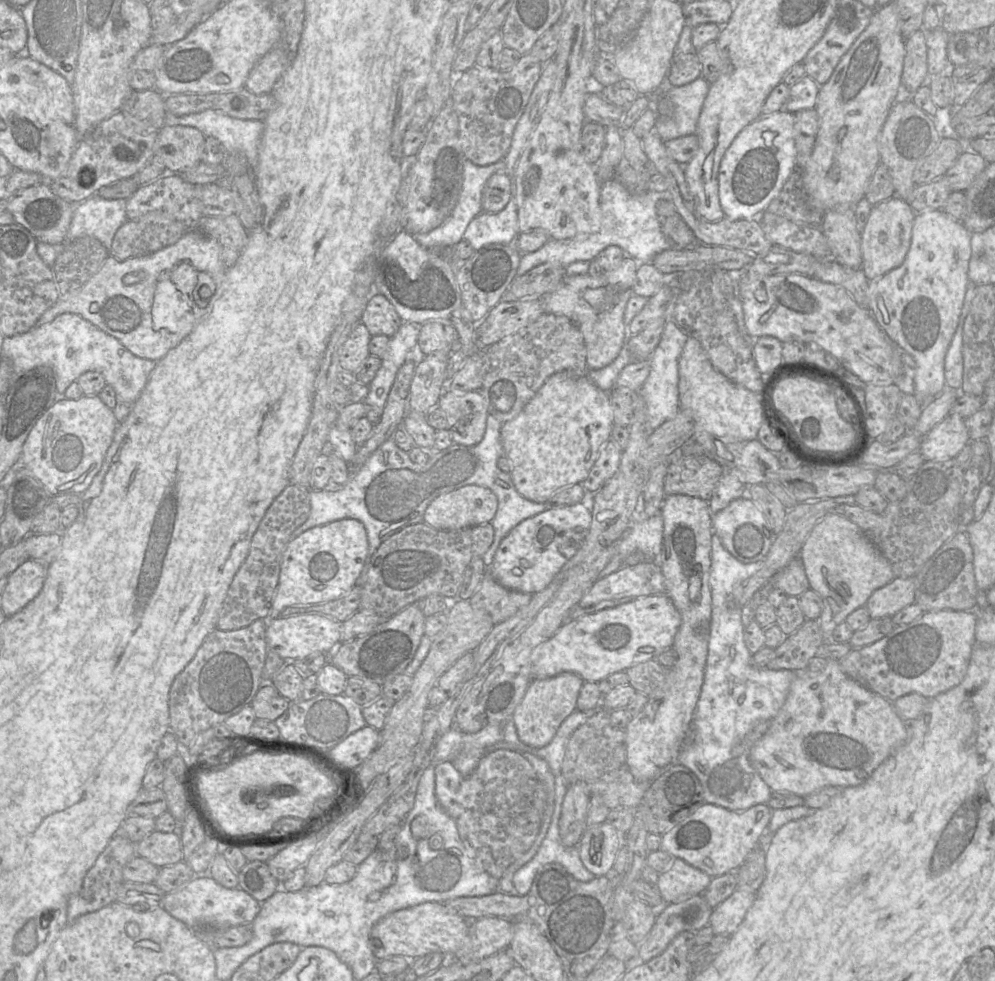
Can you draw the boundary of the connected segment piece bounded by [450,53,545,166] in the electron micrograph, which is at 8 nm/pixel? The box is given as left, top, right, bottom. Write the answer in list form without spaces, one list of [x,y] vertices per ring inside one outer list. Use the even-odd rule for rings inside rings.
[[[528,53],[509,70],[500,71],[477,65],[459,74],[452,86],[450,102],[459,122],[459,140],[466,159],[486,166],[504,159],[545,63]]]

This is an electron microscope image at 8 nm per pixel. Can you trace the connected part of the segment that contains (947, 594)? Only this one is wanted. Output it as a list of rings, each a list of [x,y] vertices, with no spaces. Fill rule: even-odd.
[[[961,528],[946,541],[914,575],[915,602],[924,612],[935,610],[974,611],[978,587],[974,575],[973,549]]]

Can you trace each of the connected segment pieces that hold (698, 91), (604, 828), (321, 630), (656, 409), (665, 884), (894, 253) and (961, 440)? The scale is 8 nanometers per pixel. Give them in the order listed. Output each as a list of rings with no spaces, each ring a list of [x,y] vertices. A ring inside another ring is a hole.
[[[697,78],[684,86],[672,86],[666,96],[672,101],[672,115],[657,115],[654,132],[665,142],[696,133],[697,122],[710,84]]]
[[[606,821],[587,827],[578,844],[584,867],[595,876],[605,876],[622,847],[621,835],[624,834]]]
[[[297,614],[267,620],[266,642],[268,651],[287,661],[307,658],[312,654],[332,653],[340,644],[341,623],[322,614]]]
[[[673,319],[667,320],[663,328],[660,342],[650,356],[649,376],[637,392],[639,392],[645,401],[648,421],[652,429],[657,429],[667,420],[673,419],[680,411],[678,363],[687,339],[688,335],[680,330]]]
[[[674,858],[670,866],[659,873],[657,888],[664,902],[677,903],[702,894],[711,878],[684,860]]]
[[[897,196],[872,207],[861,232],[862,270],[869,281],[882,277],[904,262],[911,244],[915,216],[911,206]]]
[[[950,414],[923,436],[918,451],[925,461],[954,459],[971,442],[964,419]]]

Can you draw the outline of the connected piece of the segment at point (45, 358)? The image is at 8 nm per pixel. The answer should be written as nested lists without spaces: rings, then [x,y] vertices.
[[[74,313],[60,314],[53,321],[35,326],[26,333],[5,337],[2,358],[11,361],[14,375],[38,367],[51,368],[60,396],[64,396],[66,389],[81,374],[87,371],[101,373],[116,392],[117,403],[113,412],[119,423],[129,415],[157,362],[134,355],[118,339]]]

